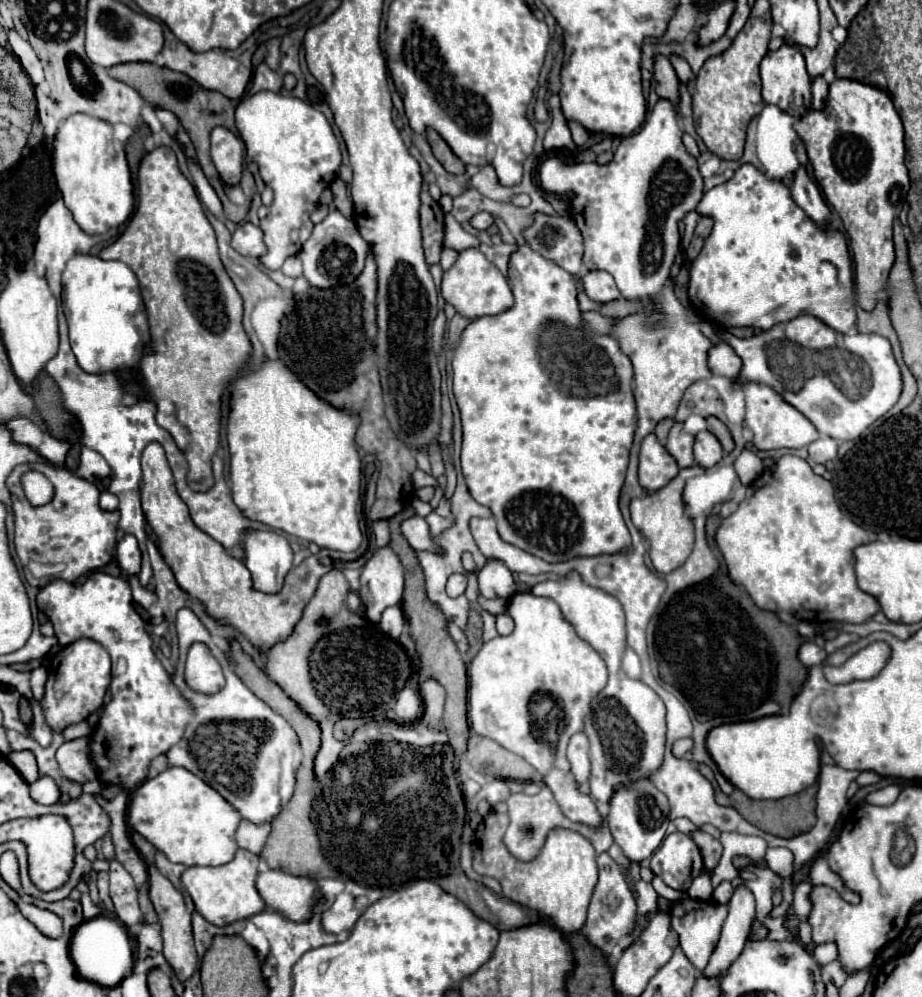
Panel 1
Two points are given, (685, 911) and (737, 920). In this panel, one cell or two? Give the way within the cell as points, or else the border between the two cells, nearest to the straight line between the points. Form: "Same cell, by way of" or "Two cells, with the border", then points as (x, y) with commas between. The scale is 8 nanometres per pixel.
Two cells, with the border (701, 972), (706, 967), (706, 964), (708, 964), (708, 960), (720, 939), (722, 926), (727, 918), (727, 905)

